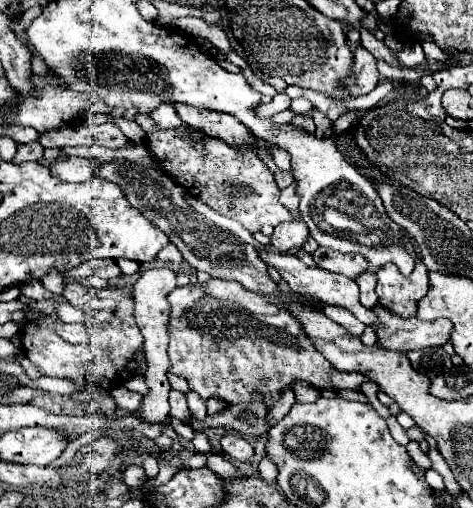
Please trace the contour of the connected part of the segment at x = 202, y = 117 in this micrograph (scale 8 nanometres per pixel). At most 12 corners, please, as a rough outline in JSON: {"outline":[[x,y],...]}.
{"outline":[[180,102],[176,114],[192,128],[234,148],[250,132],[238,118]]}

